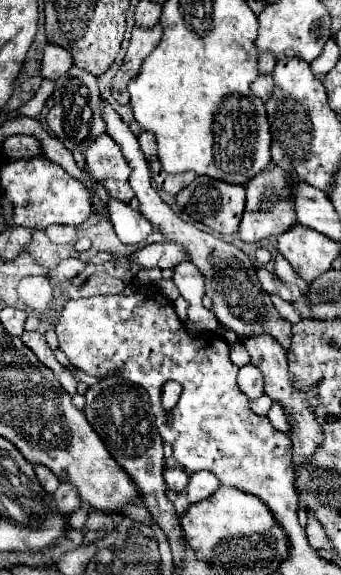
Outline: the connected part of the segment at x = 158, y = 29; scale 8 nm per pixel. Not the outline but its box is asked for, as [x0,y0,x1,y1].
[112,24,162,100]

